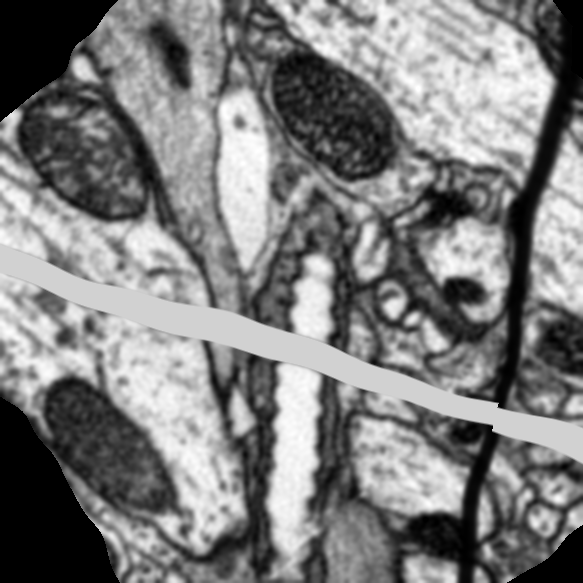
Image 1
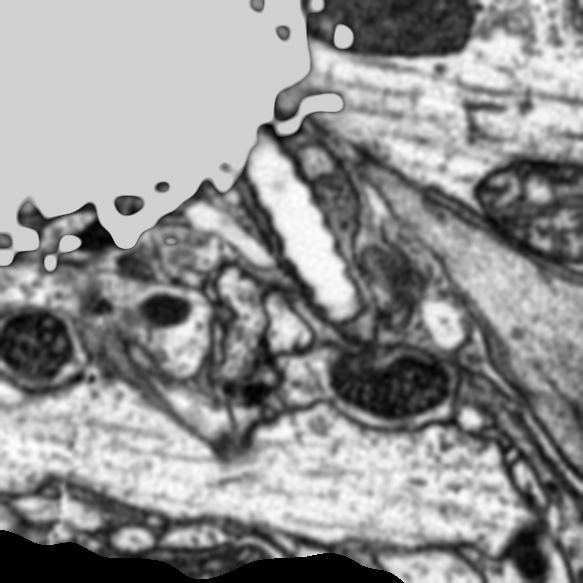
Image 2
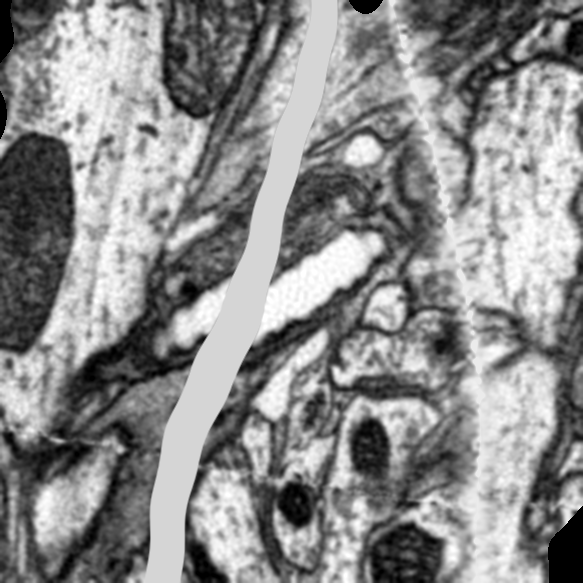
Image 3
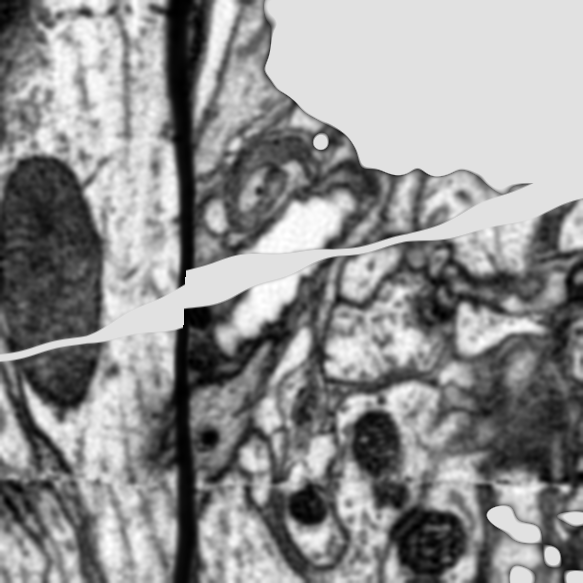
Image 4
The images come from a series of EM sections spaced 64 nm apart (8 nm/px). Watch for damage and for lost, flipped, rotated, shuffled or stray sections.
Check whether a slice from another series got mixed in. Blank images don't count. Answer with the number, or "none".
none

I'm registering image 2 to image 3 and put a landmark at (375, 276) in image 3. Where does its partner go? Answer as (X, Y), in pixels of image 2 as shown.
(321, 330)

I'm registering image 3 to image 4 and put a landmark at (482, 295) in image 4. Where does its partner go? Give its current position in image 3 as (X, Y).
(499, 311)

